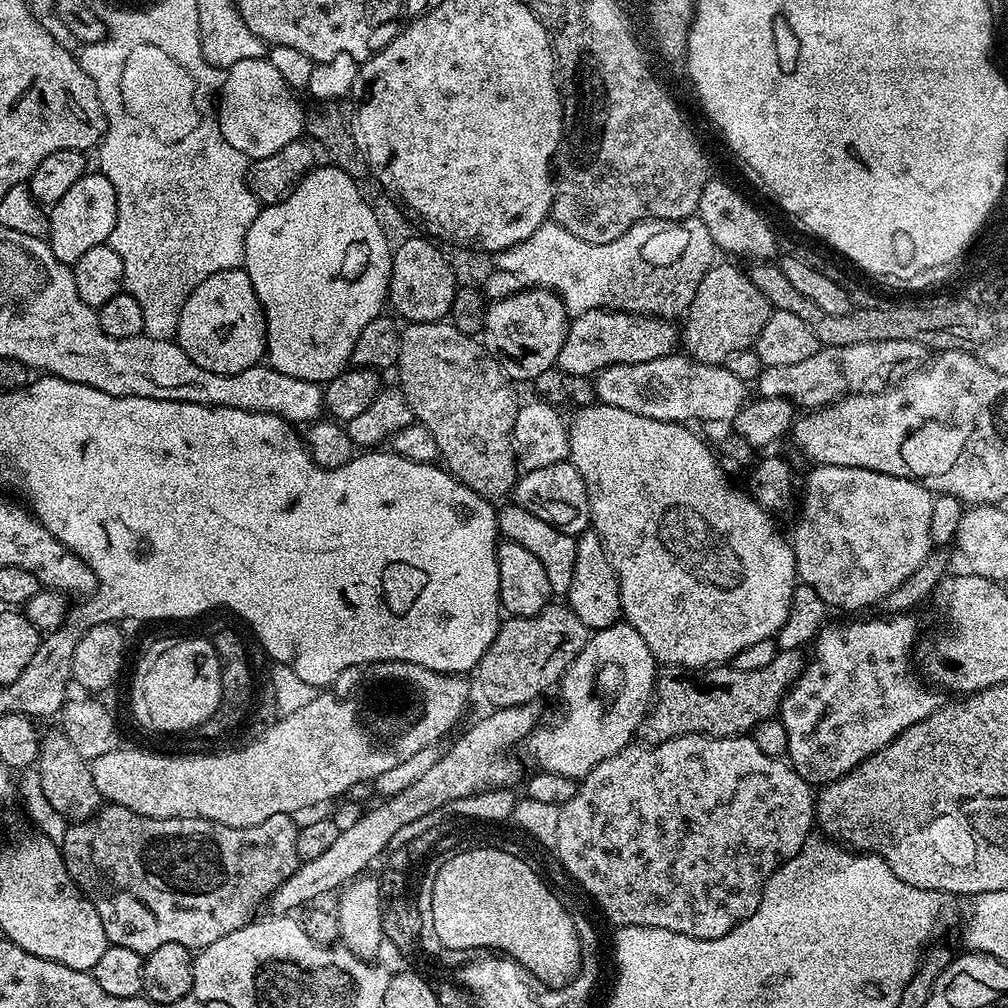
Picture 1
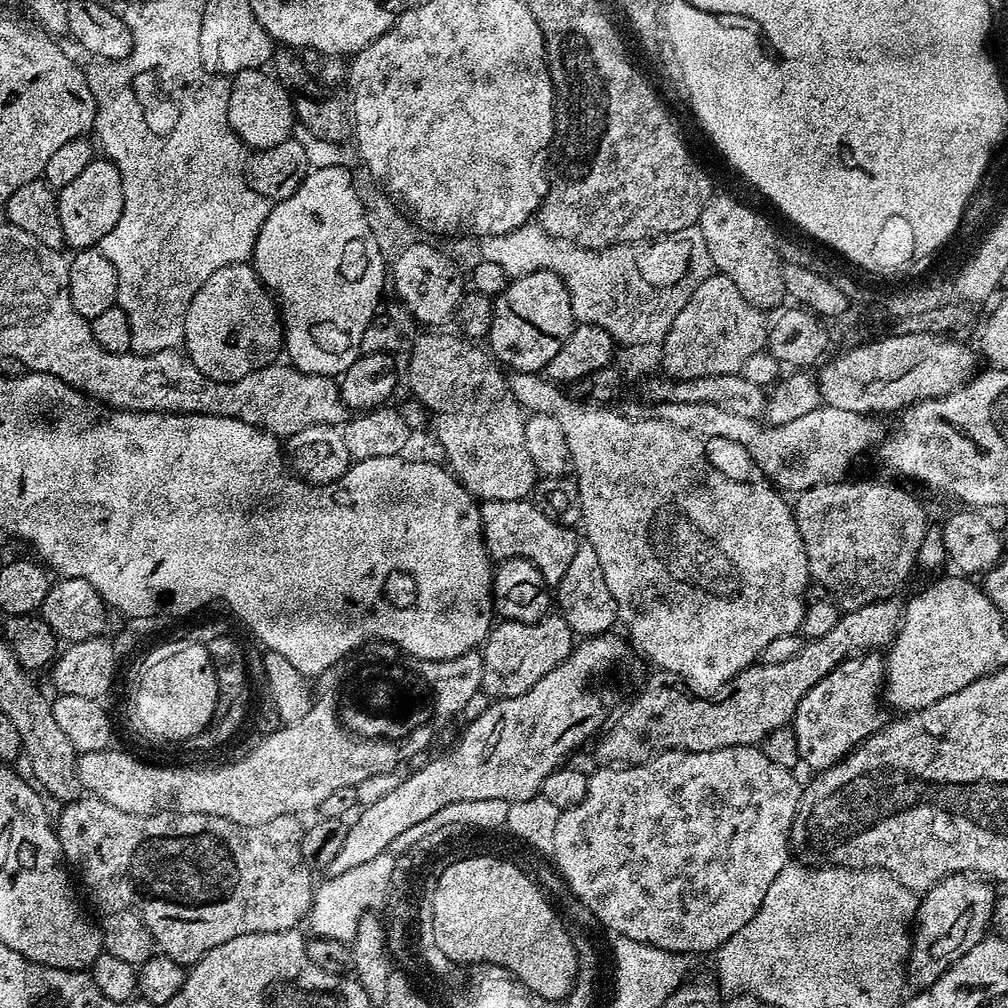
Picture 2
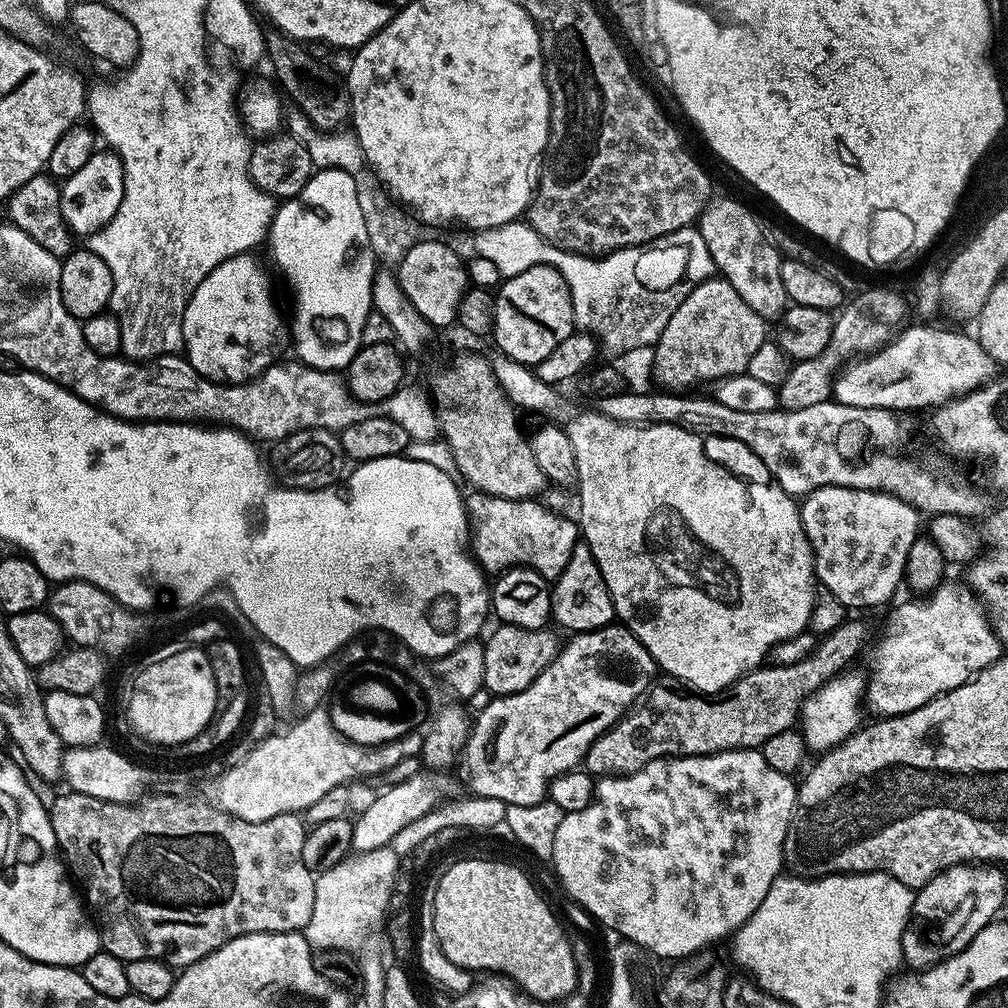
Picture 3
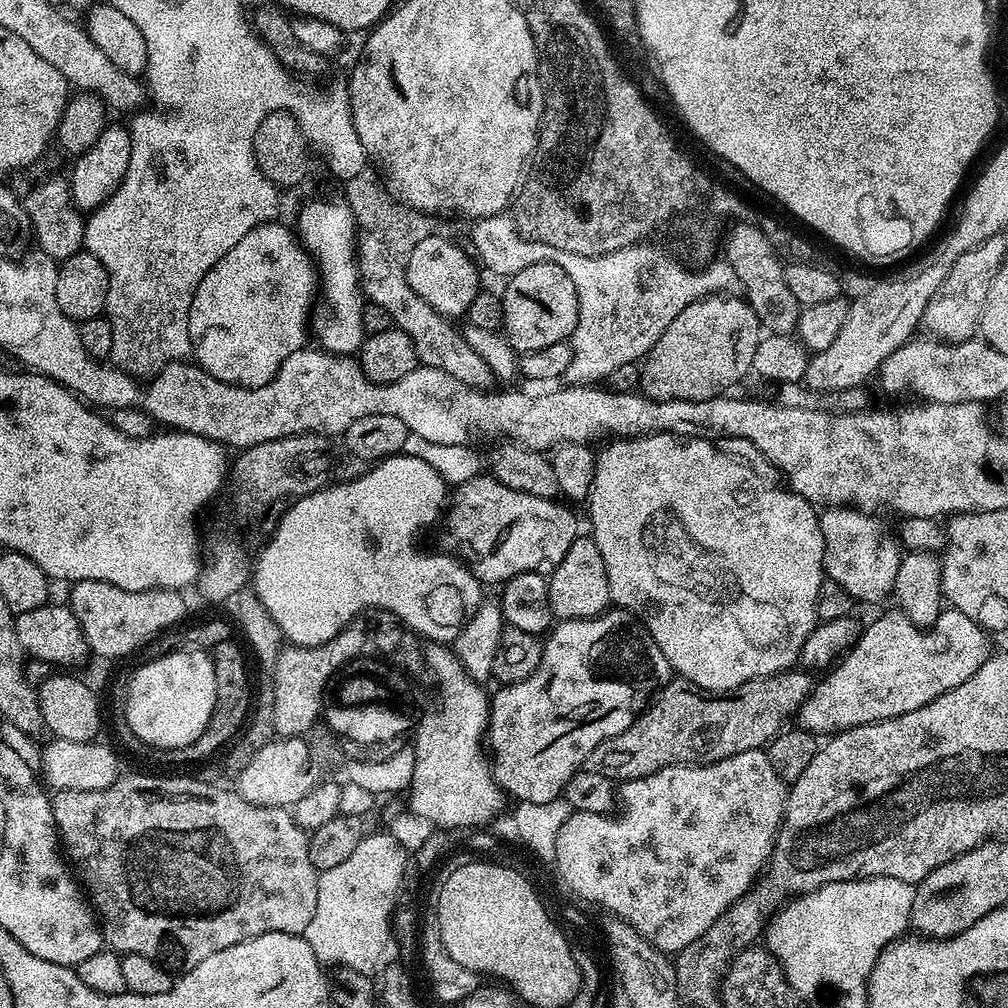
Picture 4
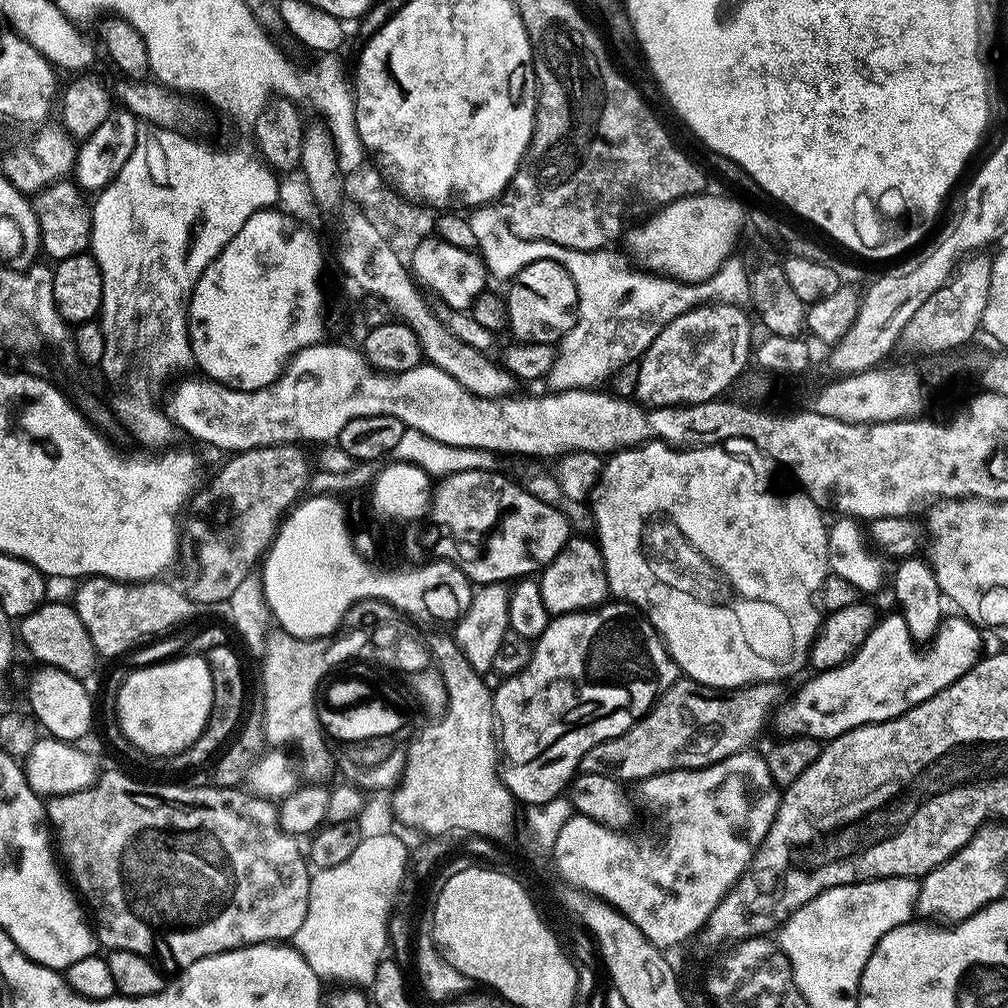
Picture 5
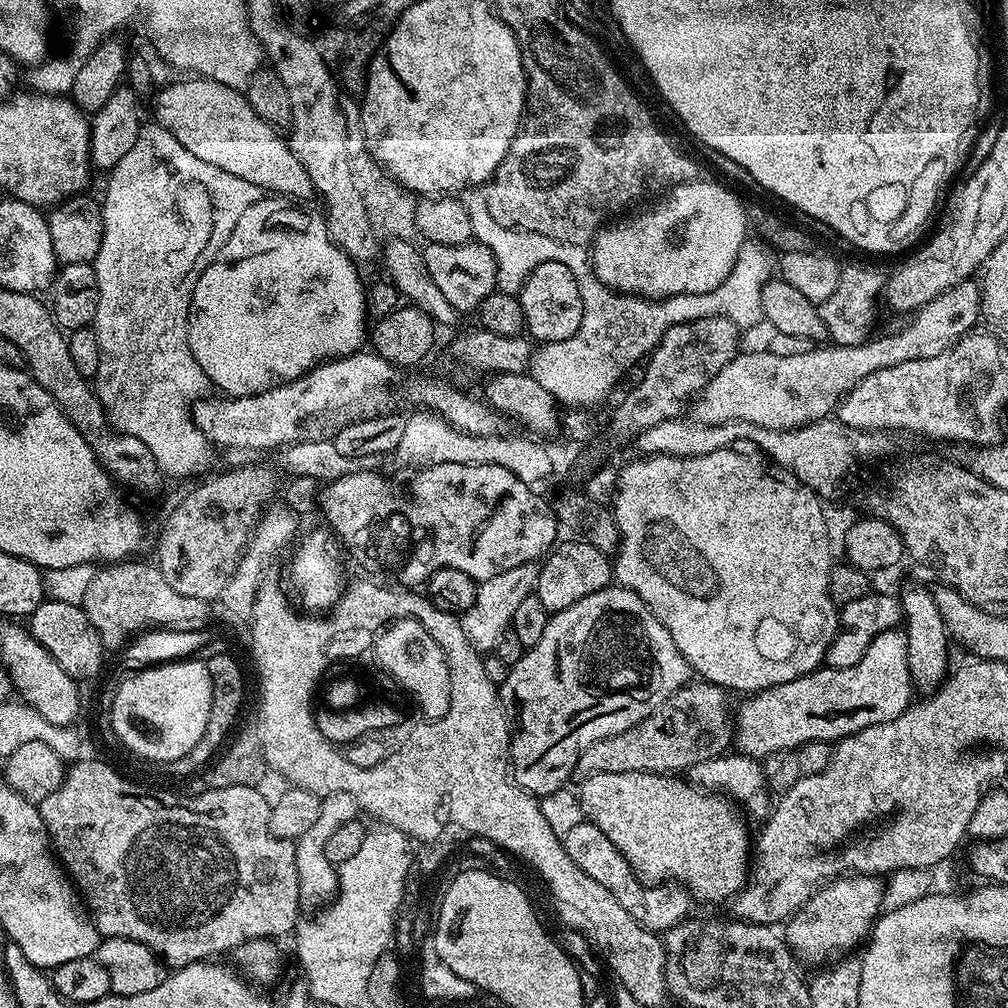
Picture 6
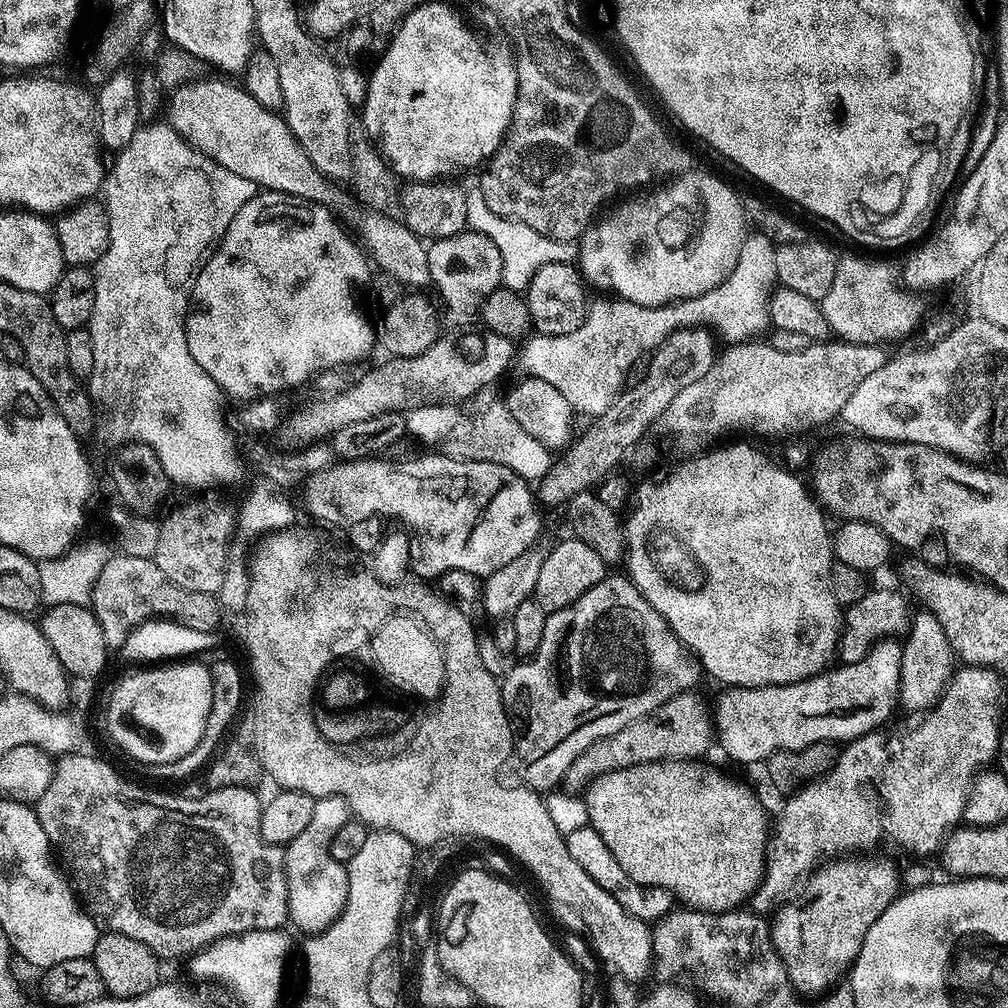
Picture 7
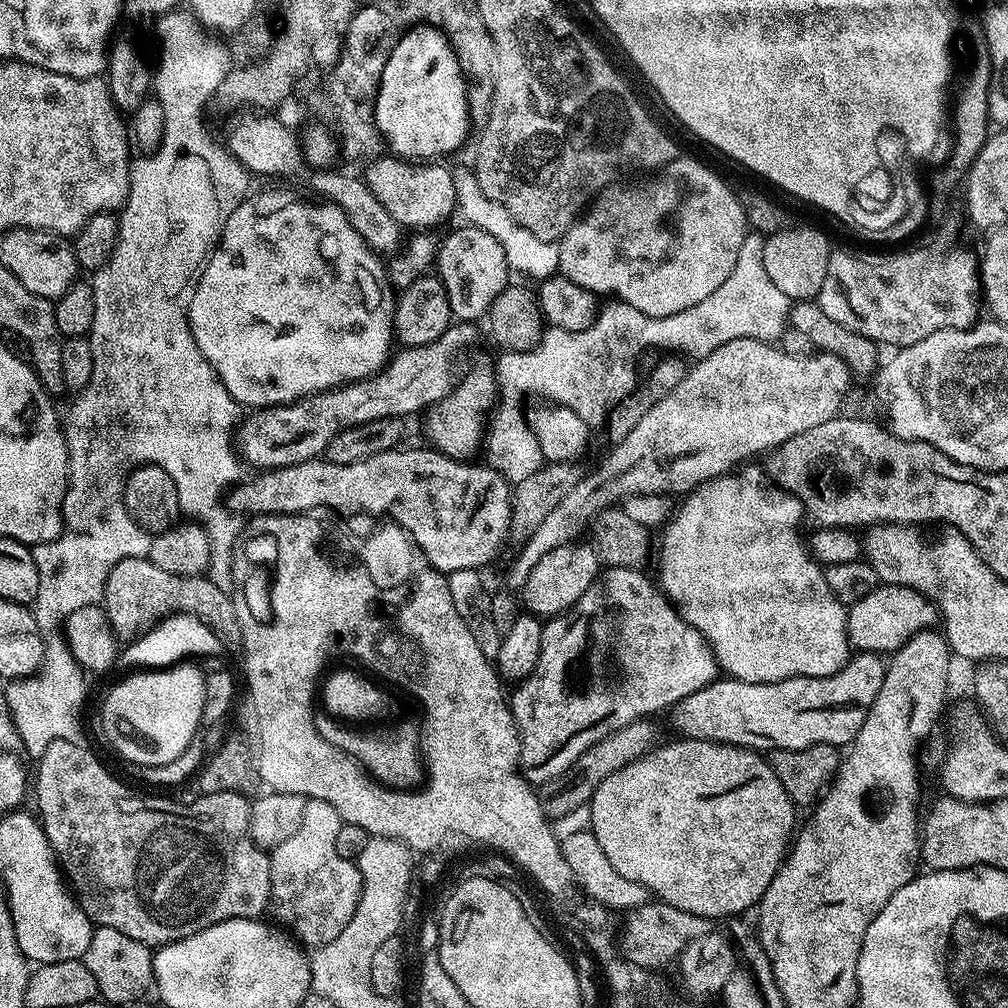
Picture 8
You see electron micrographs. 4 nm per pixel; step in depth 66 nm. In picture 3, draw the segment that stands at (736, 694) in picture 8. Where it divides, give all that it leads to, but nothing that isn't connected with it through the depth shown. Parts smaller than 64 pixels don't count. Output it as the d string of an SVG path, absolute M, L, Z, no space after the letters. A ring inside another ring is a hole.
M942 582L927 598L918 604L900 604L888 616L884 624L885 636L872 648L866 675L866 704L880 718L901 716L910 710L918 710L935 696L954 690L972 680L983 668L990 666L1002 655L1002 645L996 631L975 595L963 583Z

